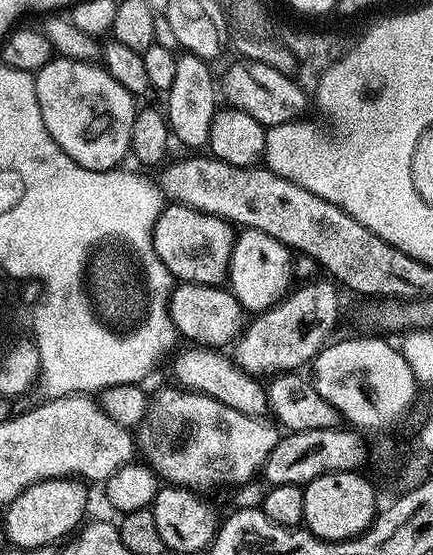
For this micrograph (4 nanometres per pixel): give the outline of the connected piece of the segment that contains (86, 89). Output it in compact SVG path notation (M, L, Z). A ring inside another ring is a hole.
M58 56L52 57L49 64L34 71L37 104L41 108L41 120L45 120L45 128L49 128L49 136L70 158L81 168L90 170L114 170L124 157L128 157L131 148L133 120L137 109L136 99L102 65L93 62L78 62Z

